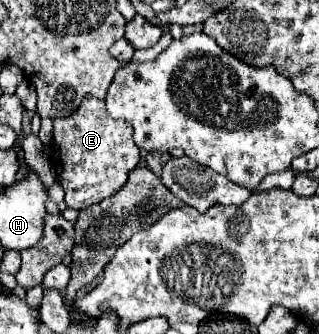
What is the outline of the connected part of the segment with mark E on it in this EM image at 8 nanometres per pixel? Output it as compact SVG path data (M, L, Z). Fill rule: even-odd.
M86 96L70 118L54 120L50 160L56 170L56 182L64 188L66 206L82 210L102 202L124 186L130 170L140 162L140 148L136 146L132 126L126 120L112 118L102 100Z

